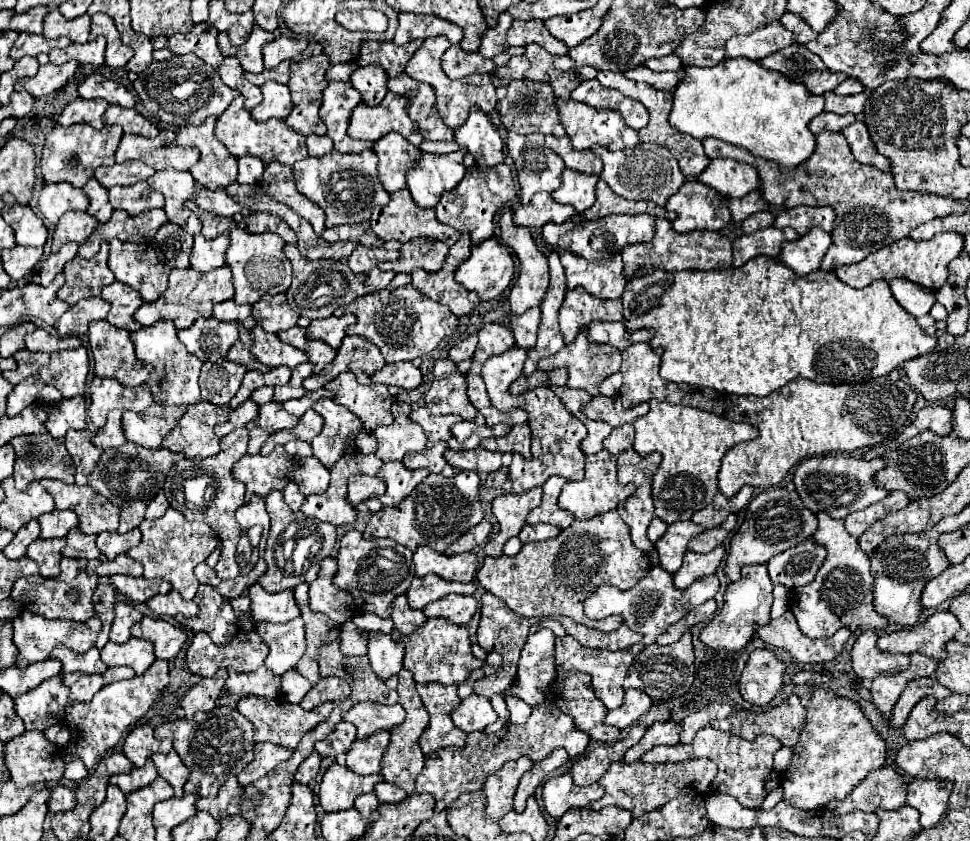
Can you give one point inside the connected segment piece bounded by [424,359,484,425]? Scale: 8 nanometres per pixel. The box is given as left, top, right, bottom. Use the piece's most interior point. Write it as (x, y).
(447, 395)

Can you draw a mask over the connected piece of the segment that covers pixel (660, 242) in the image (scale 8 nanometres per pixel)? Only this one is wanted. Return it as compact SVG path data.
M656 219L656 233L650 243L628 245L622 251L626 279L650 275L652 271L696 271L696 269L730 269L732 267L732 241L718 231L692 231L676 233L668 219Z

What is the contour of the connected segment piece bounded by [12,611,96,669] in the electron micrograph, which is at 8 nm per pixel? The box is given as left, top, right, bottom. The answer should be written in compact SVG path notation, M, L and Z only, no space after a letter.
M22 611L18 615L18 619L12 621L12 625L14 625L14 645L18 647L16 665L20 669L28 667L30 663L36 663L36 661L46 661L54 647L66 647L74 653L82 653L82 651L94 647L94 641L96 641L96 633L84 623L66 621L66 619L50 621L50 619L44 619L42 615L34 615L30 611Z

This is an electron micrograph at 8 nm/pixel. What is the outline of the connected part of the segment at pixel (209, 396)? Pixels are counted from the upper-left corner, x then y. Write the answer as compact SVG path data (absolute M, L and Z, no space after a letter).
M220 359L218 363L206 361L200 371L202 401L214 405L228 405L232 395L238 391L246 371L248 371L246 367L230 363L228 359Z

